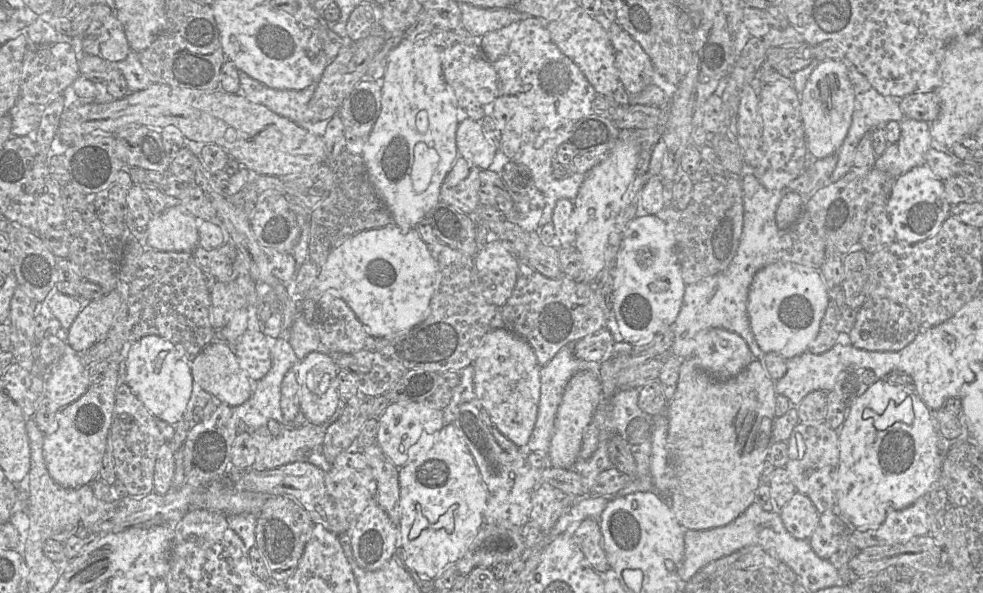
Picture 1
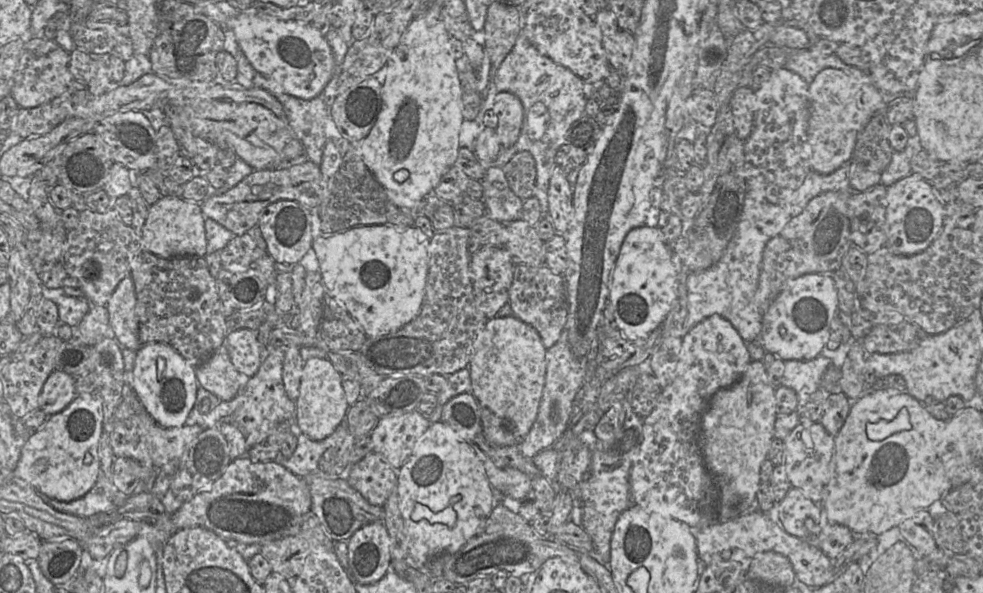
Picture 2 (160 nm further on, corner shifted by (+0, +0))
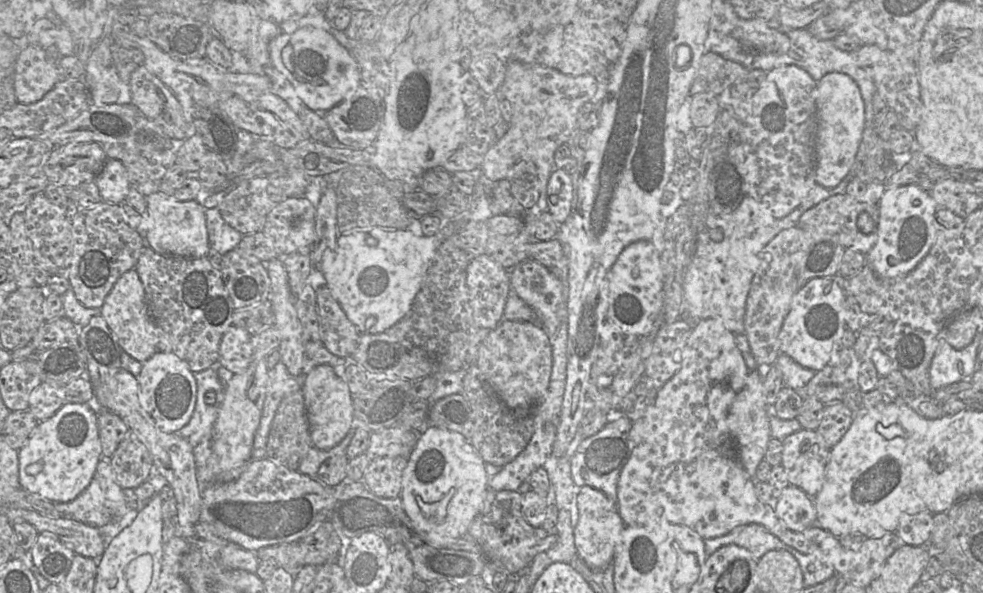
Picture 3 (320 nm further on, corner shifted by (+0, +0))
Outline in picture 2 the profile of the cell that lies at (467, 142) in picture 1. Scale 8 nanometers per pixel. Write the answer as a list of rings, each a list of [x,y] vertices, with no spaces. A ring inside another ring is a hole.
[[[499,92],[493,111],[498,116],[497,129],[483,128],[473,143],[474,153],[481,163],[495,161],[502,149],[517,142],[522,131],[523,105],[517,96]]]

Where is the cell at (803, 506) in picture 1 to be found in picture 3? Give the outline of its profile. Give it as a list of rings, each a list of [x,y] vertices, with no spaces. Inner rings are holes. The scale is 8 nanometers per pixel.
[[[789,485],[774,502],[776,516],[789,530],[802,532],[817,522],[814,498],[802,489]]]

